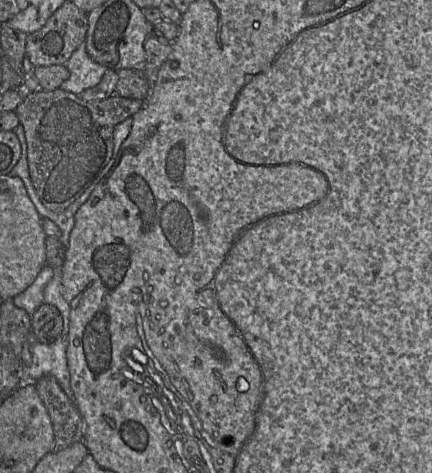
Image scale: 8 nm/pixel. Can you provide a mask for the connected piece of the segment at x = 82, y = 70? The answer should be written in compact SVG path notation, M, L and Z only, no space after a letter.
M85 42L73 52L65 64L70 75L61 85L60 89L80 94L88 88L96 86L110 69L93 61L86 51Z

